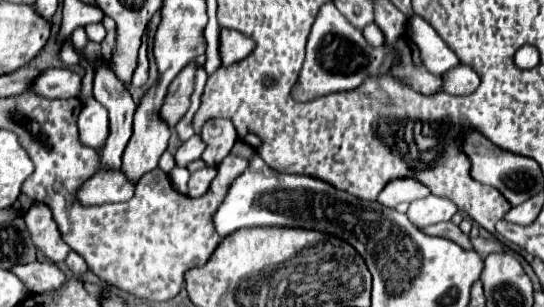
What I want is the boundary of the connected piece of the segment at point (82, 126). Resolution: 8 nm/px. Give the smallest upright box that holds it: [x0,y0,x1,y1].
[78,97,108,147]

